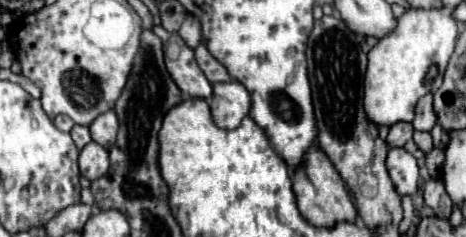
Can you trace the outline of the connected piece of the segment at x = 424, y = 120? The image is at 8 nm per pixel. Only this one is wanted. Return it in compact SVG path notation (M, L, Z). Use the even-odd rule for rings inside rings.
M424 95L416 105L412 127L418 131L430 131L434 125L436 125L436 115L432 111L432 95Z

